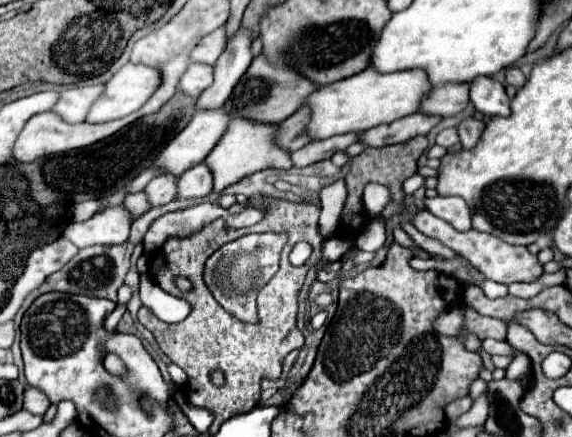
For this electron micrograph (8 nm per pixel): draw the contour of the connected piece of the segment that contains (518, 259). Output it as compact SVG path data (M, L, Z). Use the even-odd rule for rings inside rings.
M422 211L418 213L412 223L416 225L416 229L420 233L424 233L426 237L432 237L432 239L438 239L442 245L450 247L454 253L458 253L460 257L468 259L480 273L486 275L486 279L490 281L496 281L496 283L504 283L504 285L510 285L514 281L536 281L540 279L540 275L544 273L542 271L542 265L540 261L536 259L536 255L532 255L526 247L522 245L508 245L506 241L500 241L498 237L492 237L490 233L482 233L482 231L476 231L476 229L470 229L470 231L456 231L454 227L450 227L446 221L434 217L430 211Z

